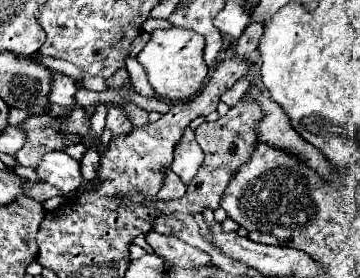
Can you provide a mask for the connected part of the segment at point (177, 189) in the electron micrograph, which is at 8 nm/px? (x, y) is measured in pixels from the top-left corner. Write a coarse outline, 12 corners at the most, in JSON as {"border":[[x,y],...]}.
{"border":[[171,171],[159,191],[159,199],[183,197],[187,185]]}

